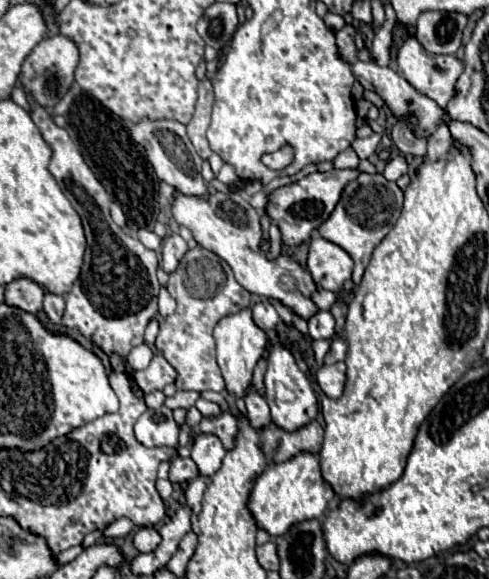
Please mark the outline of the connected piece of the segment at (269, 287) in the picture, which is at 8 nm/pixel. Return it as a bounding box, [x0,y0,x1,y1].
[172,193,320,321]

